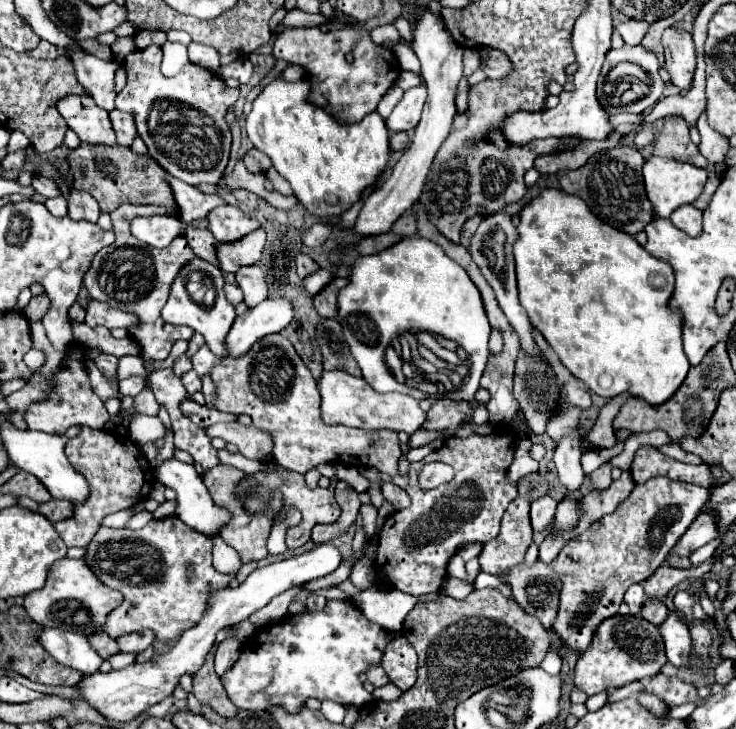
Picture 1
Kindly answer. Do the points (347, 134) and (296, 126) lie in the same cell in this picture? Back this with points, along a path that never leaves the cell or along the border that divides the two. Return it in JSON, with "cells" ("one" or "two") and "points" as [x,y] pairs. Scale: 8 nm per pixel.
{"cells":"one","points":[[312,143]]}

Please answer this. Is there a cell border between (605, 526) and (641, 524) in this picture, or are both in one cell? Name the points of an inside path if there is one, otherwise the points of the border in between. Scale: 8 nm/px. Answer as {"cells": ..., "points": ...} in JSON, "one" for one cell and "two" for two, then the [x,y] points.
{"cells":"one","points":[[623,518]]}

